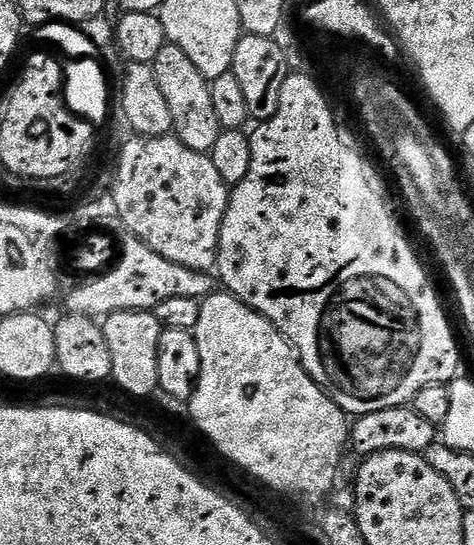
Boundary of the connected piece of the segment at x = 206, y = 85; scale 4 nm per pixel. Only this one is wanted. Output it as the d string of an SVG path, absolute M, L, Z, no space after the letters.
M167 42L151 63L154 77L158 77L158 89L166 96L166 106L170 108L172 129L175 138L186 145L186 149L210 153L218 142L222 130L218 121L218 112L214 110L214 100L210 98L210 80L202 77L194 66L194 61L178 49L178 45Z

